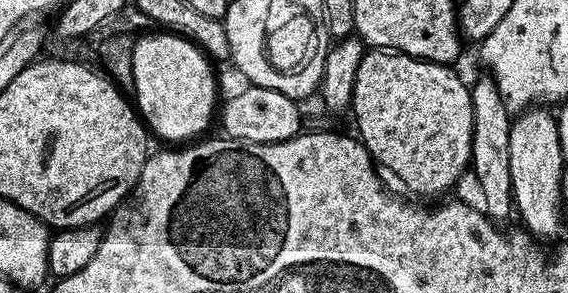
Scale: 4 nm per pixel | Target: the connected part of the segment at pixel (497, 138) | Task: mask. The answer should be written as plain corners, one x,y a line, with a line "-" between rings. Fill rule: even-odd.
490,77
470,84
471,104
473,105
473,133
471,134
470,170
475,170
479,191
483,194
481,210
490,219
502,221
513,215
513,177
509,173
509,133
513,122
512,112
503,104
501,93
495,80

